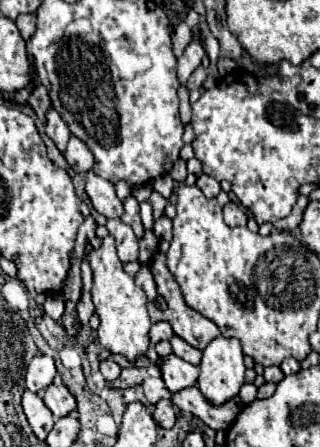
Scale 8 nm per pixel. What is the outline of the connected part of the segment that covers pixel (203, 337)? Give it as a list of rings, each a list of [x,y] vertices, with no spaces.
[[[155,254],[153,256],[151,272],[153,272],[155,284],[157,284],[157,292],[167,302],[165,322],[169,322],[173,332],[179,338],[183,338],[187,344],[191,344],[193,348],[203,350],[213,338],[217,338],[221,334],[219,328],[209,318],[205,318],[203,314],[199,314],[197,310],[193,310],[185,304],[173,274],[167,270],[165,254]]]

